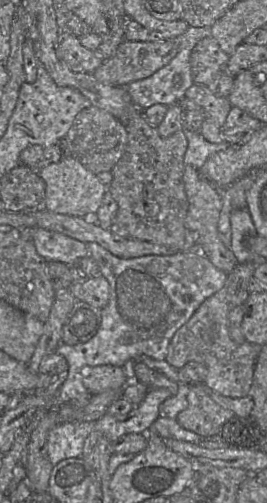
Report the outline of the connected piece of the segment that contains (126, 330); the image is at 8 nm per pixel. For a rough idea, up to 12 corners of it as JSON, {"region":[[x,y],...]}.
{"region":[[198,249],[88,257],[109,282],[92,339],[61,343],[57,404],[86,406],[86,370],[165,360],[227,273]]}

